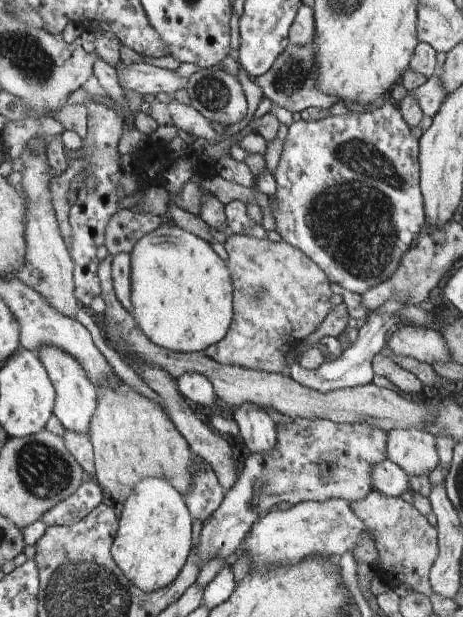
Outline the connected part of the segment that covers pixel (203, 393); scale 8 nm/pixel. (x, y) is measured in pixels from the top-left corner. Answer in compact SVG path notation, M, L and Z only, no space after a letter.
M186 372L176 382L177 390L196 410L207 411L217 401L213 384L205 375Z

